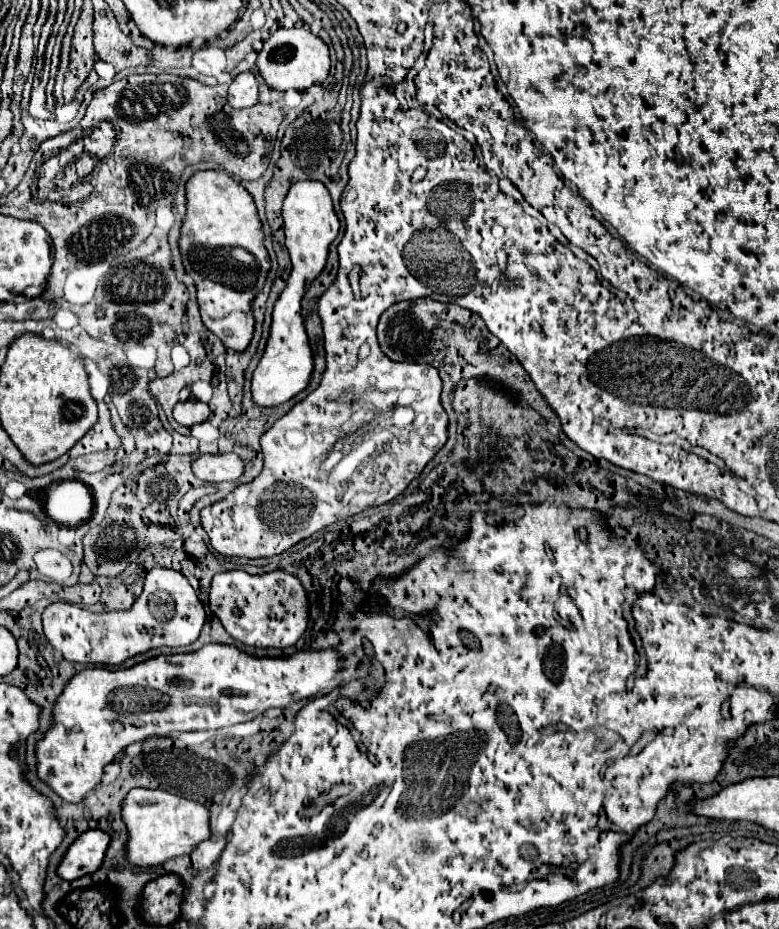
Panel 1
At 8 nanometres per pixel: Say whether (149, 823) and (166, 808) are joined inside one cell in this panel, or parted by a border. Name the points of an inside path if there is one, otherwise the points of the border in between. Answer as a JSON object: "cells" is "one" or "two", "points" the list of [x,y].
{"cells":"one","points":[[154,811]]}

